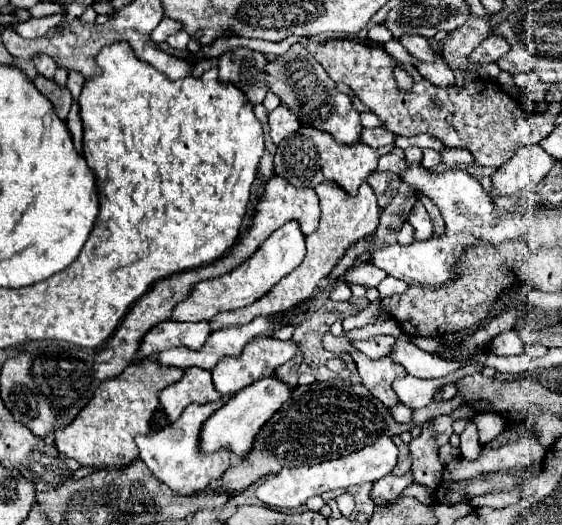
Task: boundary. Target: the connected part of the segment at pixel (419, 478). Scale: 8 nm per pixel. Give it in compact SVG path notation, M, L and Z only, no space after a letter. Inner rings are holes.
M432 421L424 423L424 431L418 439L412 439L408 445L410 459L412 459L412 471L414 471L414 483L426 485L430 489L436 489L442 481L442 469L444 465L438 459L434 437L432 437Z

